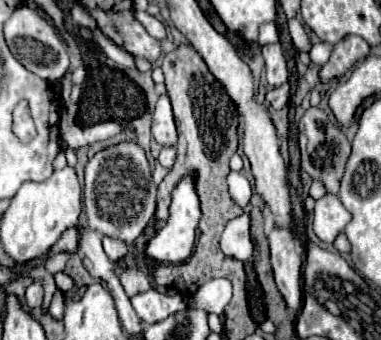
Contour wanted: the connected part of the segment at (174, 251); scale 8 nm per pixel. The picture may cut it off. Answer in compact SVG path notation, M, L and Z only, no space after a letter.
M186 173L172 191L170 215L168 215L166 223L144 245L144 251L142 251L144 259L158 263L158 265L184 263L192 255L192 249L196 245L196 229L198 229L200 219L202 219L202 209L200 209L200 199L196 193L196 173Z

